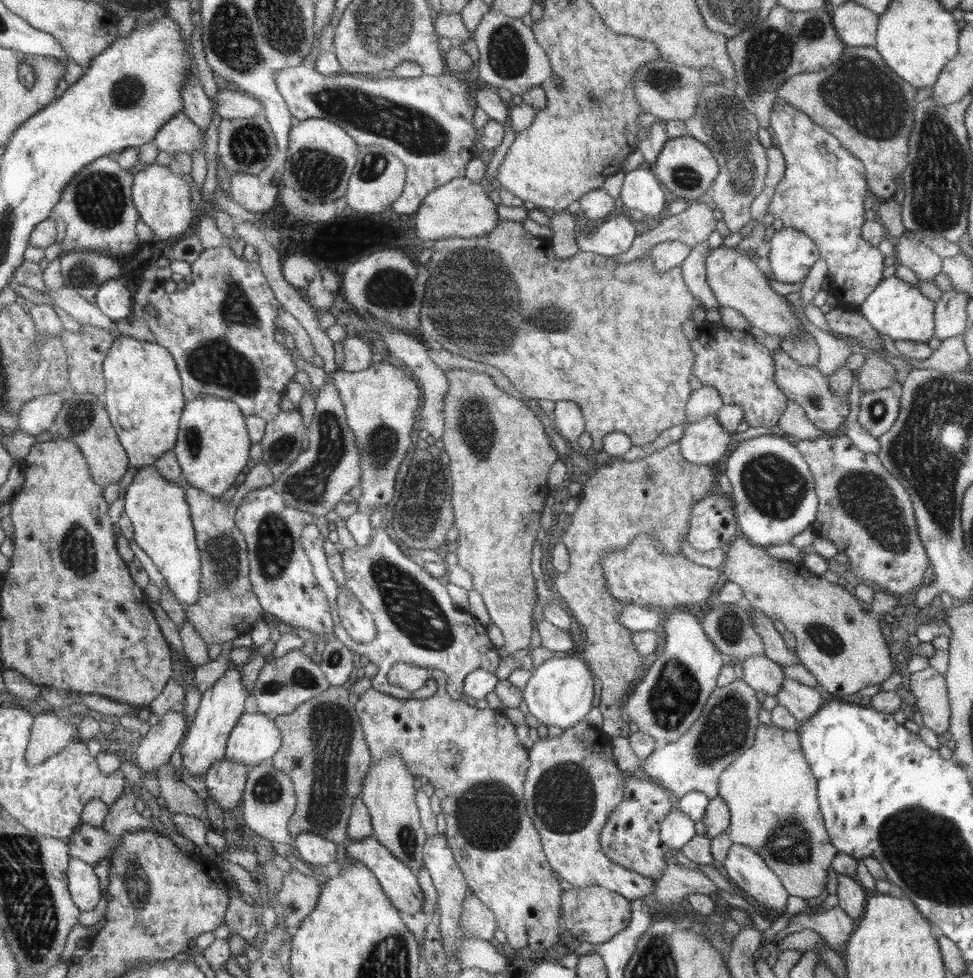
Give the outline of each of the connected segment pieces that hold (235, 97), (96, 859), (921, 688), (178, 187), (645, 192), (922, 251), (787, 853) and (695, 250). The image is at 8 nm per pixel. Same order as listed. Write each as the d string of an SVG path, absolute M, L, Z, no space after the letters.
M220 90L216 94L213 108L223 119L243 119L263 114L263 104L245 94L232 90Z
M81 822L66 843L71 857L94 867L105 858L113 858L122 841L121 836L109 835L102 827Z
M931 666L911 674L910 678L910 692L916 697L916 706L923 718L922 722L924 722L926 728L942 736L946 730L949 730L951 715L946 679L939 677L936 669Z
M150 163L142 172L133 175L131 195L134 206L139 212L139 219L151 228L154 236L160 240L184 235L195 223L196 202L190 198L190 183L186 177L174 174L170 167Z
M642 167L625 173L621 200L626 211L640 210L652 222L665 215L669 204L652 169Z
M902 234L898 236L897 264L907 266L915 272L919 280L934 280L941 273L943 259L929 246L922 244L915 238Z
M760 723L754 744L720 774L717 796L728 805L731 814L728 833L733 842L750 847L759 854L790 896L809 899L819 896L826 887L827 868L839 852L830 844L819 809L816 778L801 750L798 736L796 731L786 731L774 723Z
M708 239L707 242L701 242L691 247L690 254L684 259L684 262L680 266L688 291L690 291L692 297L698 299L701 306L707 310L711 308L718 309L720 307L707 283L705 260L711 250Z

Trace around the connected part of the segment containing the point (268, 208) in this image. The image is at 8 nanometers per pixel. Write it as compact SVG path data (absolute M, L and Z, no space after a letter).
M233 173L228 195L250 212L272 214L279 200L279 186L275 182L262 184L256 175Z

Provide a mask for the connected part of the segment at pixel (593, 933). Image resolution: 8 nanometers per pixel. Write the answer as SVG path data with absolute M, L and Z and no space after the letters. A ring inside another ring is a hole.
M573 886L562 891L560 912L559 920L561 920L563 930L568 930L581 942L590 942L598 946L630 924L631 901L607 888Z

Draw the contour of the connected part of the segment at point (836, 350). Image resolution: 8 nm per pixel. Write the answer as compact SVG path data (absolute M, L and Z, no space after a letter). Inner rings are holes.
M799 302L792 305L803 327L809 330L809 333L814 337L816 344L819 346L817 370L829 377L837 368L844 366L848 362L848 357L852 353L850 340L816 327L816 325L808 321L800 308Z

